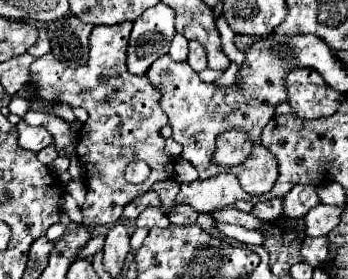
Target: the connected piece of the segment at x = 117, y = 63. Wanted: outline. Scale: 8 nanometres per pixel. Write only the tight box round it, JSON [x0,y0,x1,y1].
[31,25,173,225]

